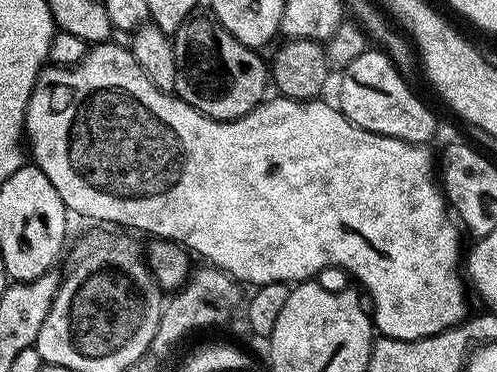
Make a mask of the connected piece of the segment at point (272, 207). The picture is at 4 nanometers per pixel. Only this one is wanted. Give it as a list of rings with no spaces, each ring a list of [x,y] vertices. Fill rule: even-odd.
[[[115,43],[95,44],[93,48],[87,52],[86,58],[84,58],[84,60],[82,60],[78,65],[43,68],[42,72],[38,75],[38,81],[34,85],[34,90],[30,96],[30,106],[26,109],[26,123],[24,131],[28,136],[28,141],[30,137],[30,143],[34,147],[34,157],[32,157],[33,164],[37,165],[40,171],[44,171],[44,175],[48,175],[48,179],[52,179],[52,187],[56,187],[56,191],[60,195],[60,199],[66,205],[67,210],[69,210],[71,214],[79,213],[83,219],[89,219],[92,215],[100,215],[100,213],[98,213],[98,193],[102,193],[102,195],[104,195],[104,199],[106,199],[106,197],[110,197],[110,199],[120,199],[120,201],[142,201],[142,199],[154,199],[154,197],[162,197],[162,195],[172,193],[172,191],[174,191],[174,187],[176,187],[176,185],[182,181],[182,177],[186,175],[186,167],[188,167],[188,153],[190,153],[190,157],[194,159],[194,163],[196,163],[196,165],[200,167],[200,171],[202,171],[202,183],[200,183],[200,185],[202,185],[202,189],[200,189],[200,191],[204,193],[204,197],[210,197],[210,193],[212,193],[212,191],[216,189],[216,185],[218,185],[218,199],[208,199],[208,201],[204,199],[204,203],[190,203],[190,205],[188,205],[188,209],[184,209],[184,215],[180,215],[180,217],[176,217],[176,219],[164,219],[164,217],[160,217],[160,215],[156,215],[156,217],[146,217],[146,219],[144,219],[144,217],[142,217],[142,219],[140,219],[140,217],[134,217],[134,219],[132,219],[132,217],[128,217],[128,219],[124,219],[122,215],[108,215],[108,223],[113,223],[118,227],[125,227],[130,231],[139,230],[142,233],[151,233],[152,236],[163,237],[166,241],[175,241],[176,244],[183,245],[184,248],[191,249],[194,253],[199,253],[199,255],[206,260],[203,262],[209,263],[215,269],[222,270],[225,274],[229,274],[234,281],[238,283],[245,283],[244,281],[247,281],[247,283],[250,284],[250,287],[267,285],[268,283],[280,283],[281,281],[285,281],[287,283],[301,283],[309,281],[317,278],[319,276],[317,273],[320,272],[325,265],[335,265],[338,269],[347,269],[347,271],[350,272],[351,275],[354,276],[364,288],[366,288],[366,293],[370,296],[371,303],[374,304],[374,309],[372,308],[372,324],[375,330],[377,330],[377,332],[384,337],[391,337],[396,340],[420,340],[424,339],[426,336],[434,336],[438,332],[444,332],[446,329],[450,329],[455,325],[461,325],[464,321],[466,321],[468,317],[468,312],[466,312],[466,293],[468,294],[468,289],[464,284],[463,278],[460,276],[460,253],[458,257],[458,233],[460,234],[460,229],[457,224],[454,224],[455,226],[450,225],[452,217],[448,212],[448,206],[442,195],[439,182],[436,180],[435,162],[434,165],[430,162],[430,157],[425,153],[425,148],[423,148],[422,145],[411,145],[410,142],[401,141],[395,137],[382,137],[379,133],[369,133],[367,129],[361,129],[359,125],[351,125],[350,120],[342,114],[341,108],[335,107],[333,104],[330,106],[329,103],[326,102],[326,99],[293,101],[290,97],[274,95],[274,98],[271,96],[269,99],[263,100],[262,104],[255,107],[254,110],[252,110],[252,112],[248,115],[244,115],[243,117],[235,117],[233,119],[213,121],[211,117],[205,117],[200,111],[193,109],[192,106],[190,106],[186,101],[175,99],[168,93],[161,93],[161,91],[159,91],[159,89],[152,83],[152,79],[148,79],[148,75],[144,75],[144,71],[136,63],[136,59],[134,58],[133,53],[130,52],[129,48],[127,48],[125,44],[114,44]],[[176,129],[184,129],[184,143],[186,143],[186,145],[182,143],[182,139],[180,139],[180,135],[176,133]]]

